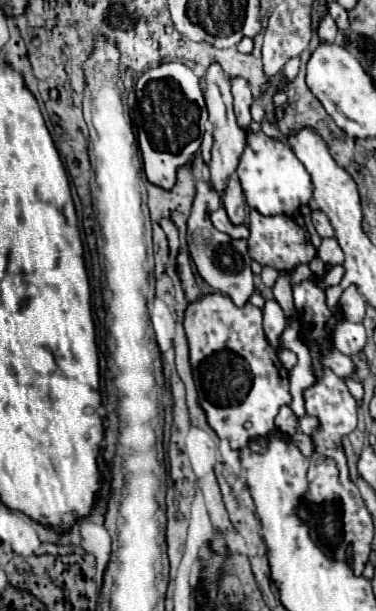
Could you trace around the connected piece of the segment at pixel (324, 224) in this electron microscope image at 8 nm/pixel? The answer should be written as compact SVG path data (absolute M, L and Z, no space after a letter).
M314 210L312 212L312 224L316 226L316 232L320 236L334 236L332 224L328 224L328 218L324 214L320 214L320 210Z

